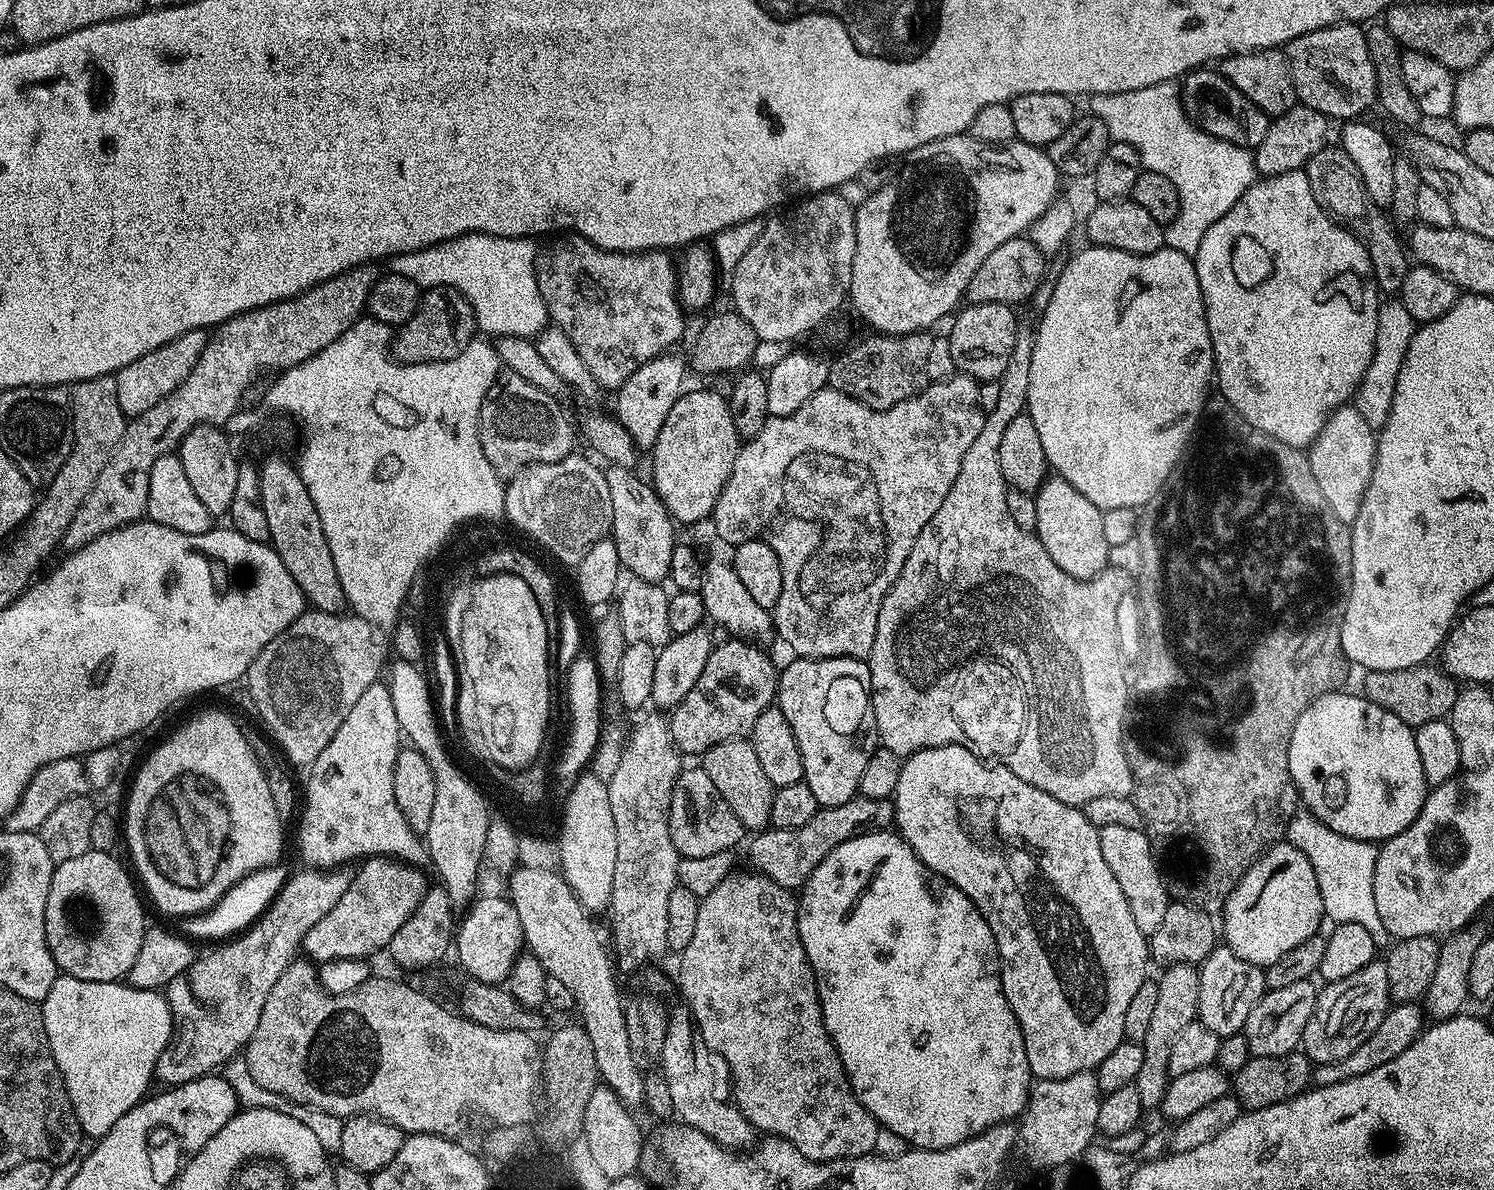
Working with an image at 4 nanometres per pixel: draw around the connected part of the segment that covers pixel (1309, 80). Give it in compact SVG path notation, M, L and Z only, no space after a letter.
M1345 22L1310 30L1310 34L1302 34L1283 45L1299 103L1313 107L1332 122L1355 121L1363 117L1360 115L1371 104L1377 103L1374 62L1370 62L1364 34L1359 23Z

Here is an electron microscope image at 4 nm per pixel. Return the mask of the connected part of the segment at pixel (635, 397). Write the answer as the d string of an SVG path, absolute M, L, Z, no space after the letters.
M675 351L661 352L654 359L646 361L626 382L615 389L616 412L614 418L630 434L630 438L641 450L650 450L656 445L658 434L662 430L662 422L666 422L666 414L674 407L674 402L685 391L684 368L686 372L686 360L675 356Z

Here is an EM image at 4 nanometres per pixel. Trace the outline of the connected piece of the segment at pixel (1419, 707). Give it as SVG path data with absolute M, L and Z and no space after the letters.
M1430 662L1402 670L1365 671L1363 675L1362 694L1413 728L1420 727L1426 722L1445 719L1451 712L1459 692L1455 677L1441 667L1434 667Z

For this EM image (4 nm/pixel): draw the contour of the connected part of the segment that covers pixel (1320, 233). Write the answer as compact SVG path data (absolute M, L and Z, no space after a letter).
M1299 170L1257 179L1255 184L1248 187L1246 194L1233 199L1224 208L1222 218L1218 218L1218 222L1214 222L1210 230L1206 230L1206 238L1202 238L1202 246L1198 246L1194 263L1200 289L1204 295L1204 309L1210 330L1212 353L1216 359L1214 380L1217 385L1220 383L1219 395L1224 396L1234 410L1253 428L1262 430L1274 439L1288 443L1292 447L1307 449L1316 441L1316 436L1328 417L1345 407L1355 397L1356 388L1362 382L1366 374L1366 366L1370 366L1376 349L1376 331L1382 296L1372 276L1367 248L1355 232L1334 222L1332 217L1321 208L1310 190L1307 171Z

